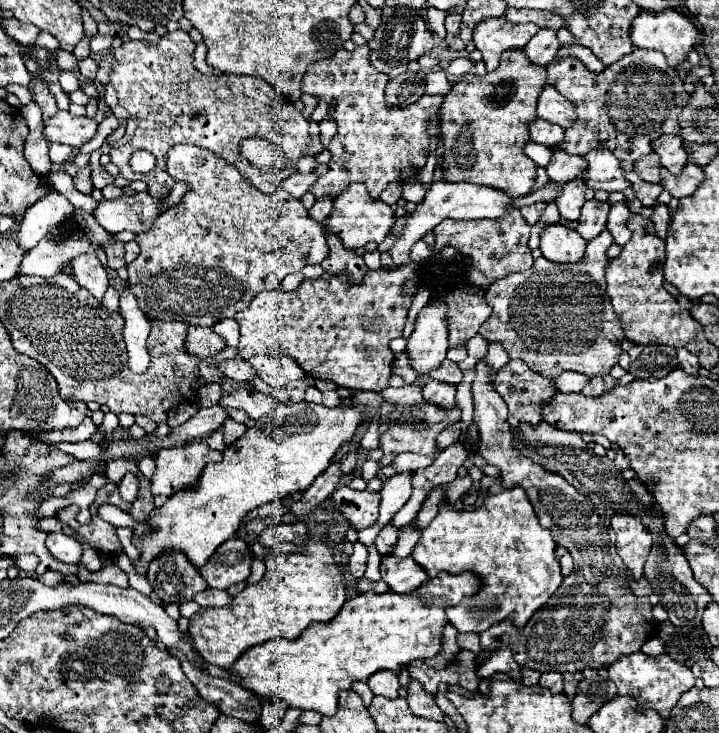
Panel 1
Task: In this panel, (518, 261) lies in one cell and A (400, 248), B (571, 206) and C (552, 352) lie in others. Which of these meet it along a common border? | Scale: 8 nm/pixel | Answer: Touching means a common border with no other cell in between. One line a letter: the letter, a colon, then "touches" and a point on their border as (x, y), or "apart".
A: touches (476, 219)
B: apart
C: touches (514, 272)

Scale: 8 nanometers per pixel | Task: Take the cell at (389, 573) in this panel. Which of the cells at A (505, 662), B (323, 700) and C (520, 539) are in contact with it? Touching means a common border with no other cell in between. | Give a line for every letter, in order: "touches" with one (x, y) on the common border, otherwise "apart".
A: apart
B: touches (409, 590)
C: touches (420, 566)

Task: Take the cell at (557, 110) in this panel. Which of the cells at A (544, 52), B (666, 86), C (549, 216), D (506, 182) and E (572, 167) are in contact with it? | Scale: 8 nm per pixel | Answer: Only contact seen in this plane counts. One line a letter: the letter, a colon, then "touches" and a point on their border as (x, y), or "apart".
A: apart
B: touches (567, 100)
C: apart
D: touches (537, 99)
E: apart

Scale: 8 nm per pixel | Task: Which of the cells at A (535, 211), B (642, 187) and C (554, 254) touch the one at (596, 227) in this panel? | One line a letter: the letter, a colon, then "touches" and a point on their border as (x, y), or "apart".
A: apart
B: apart
C: touches (579, 235)

